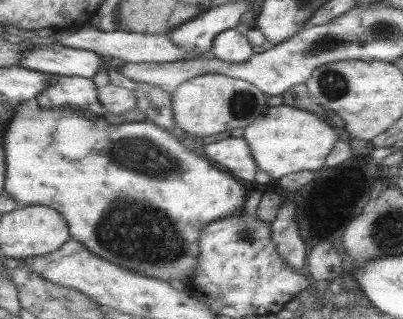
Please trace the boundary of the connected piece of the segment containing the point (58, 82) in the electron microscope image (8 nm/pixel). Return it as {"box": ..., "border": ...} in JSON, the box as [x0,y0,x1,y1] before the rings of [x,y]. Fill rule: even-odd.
{"box":[35,74,103,116],"border":[[[50,74],[48,87],[35,98],[38,108],[79,109],[100,116],[103,110],[97,100],[96,86],[93,83],[89,78]]]}

